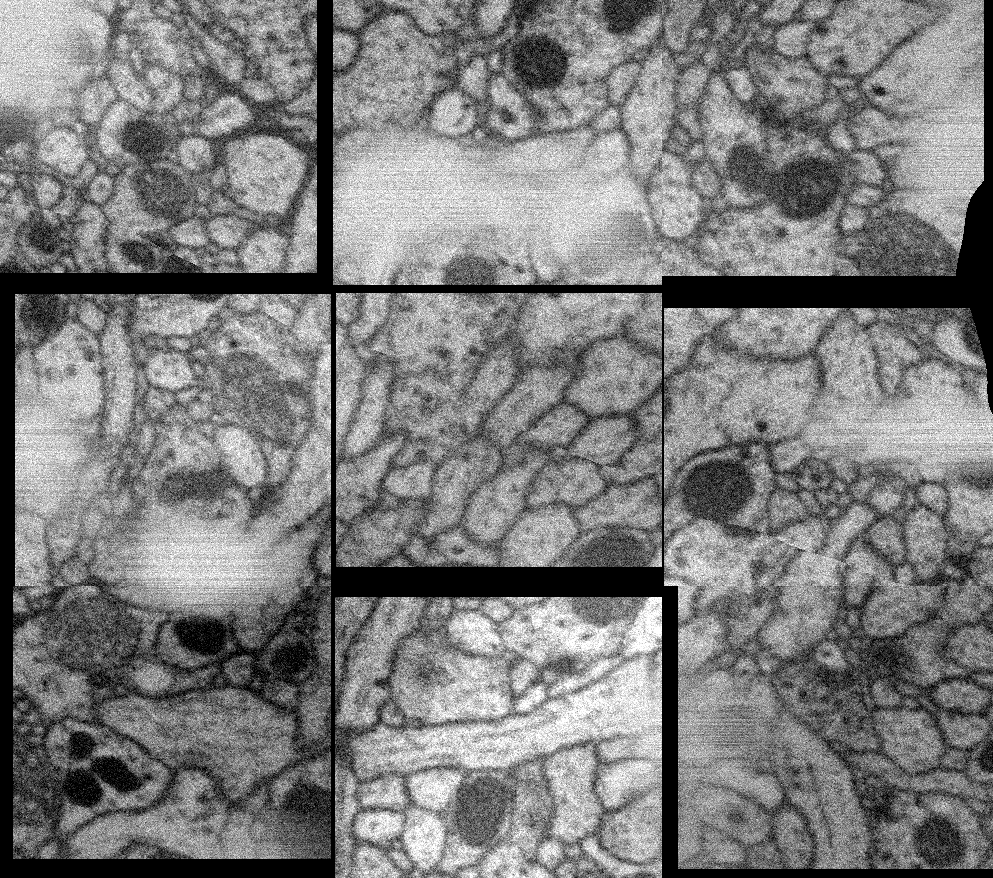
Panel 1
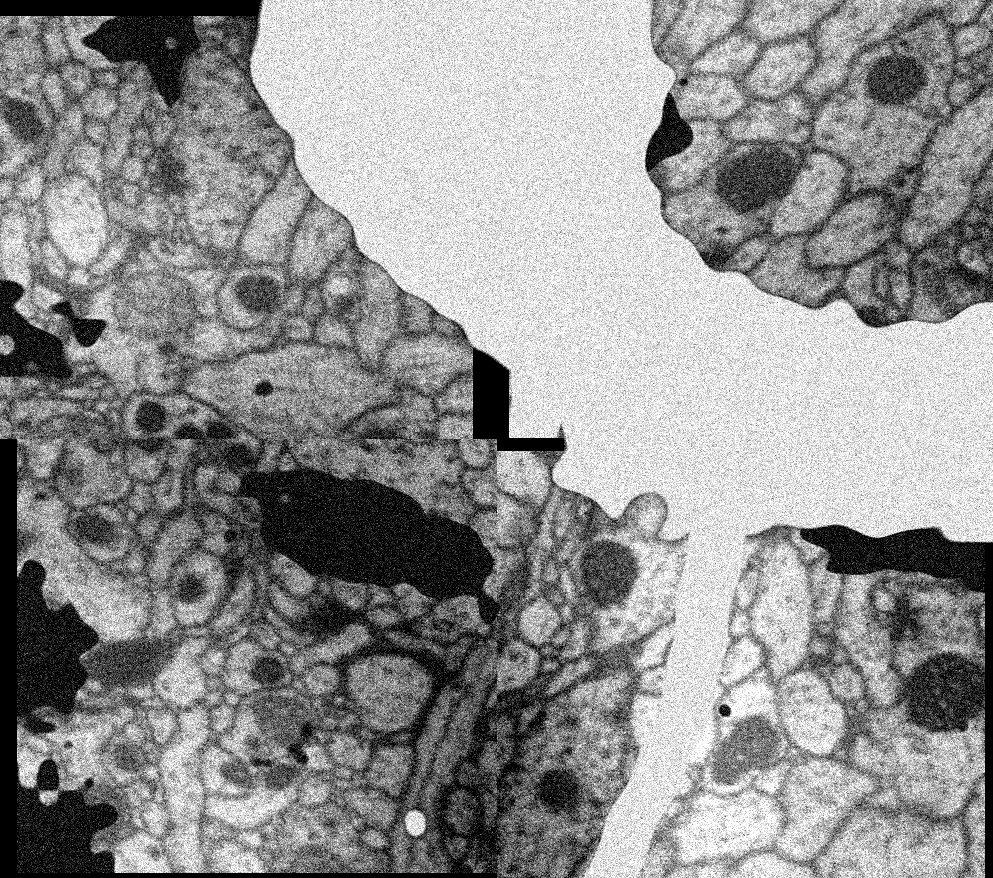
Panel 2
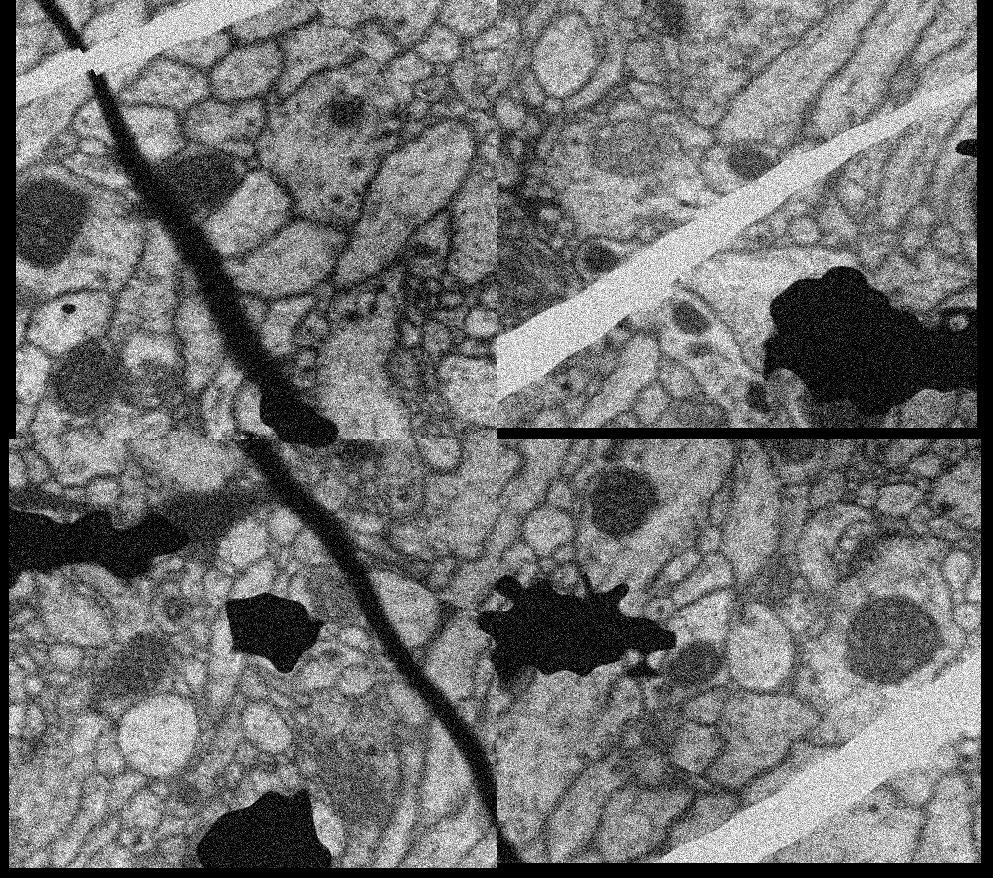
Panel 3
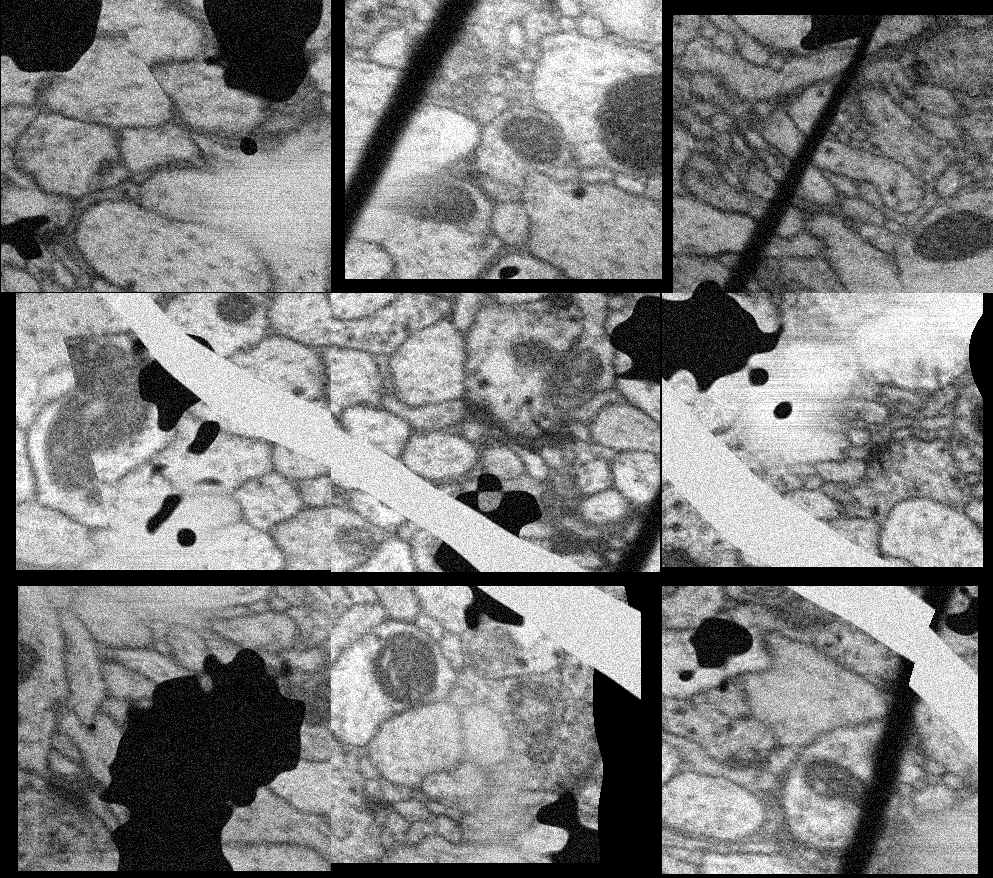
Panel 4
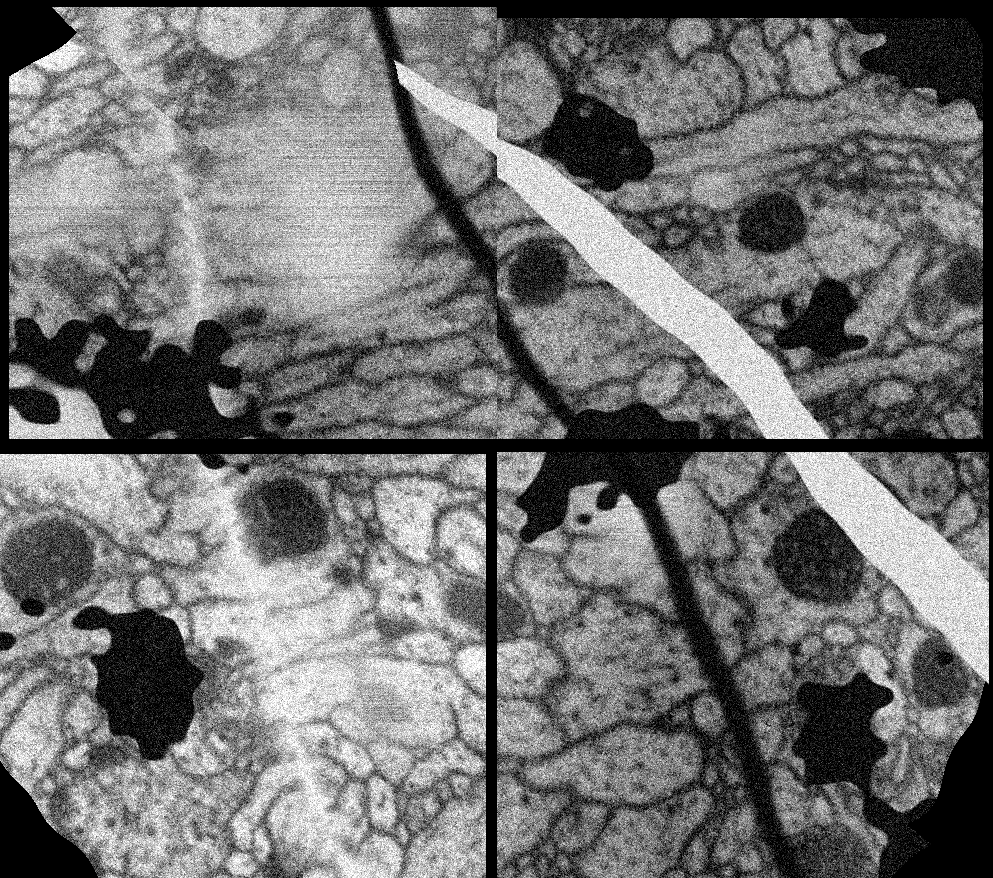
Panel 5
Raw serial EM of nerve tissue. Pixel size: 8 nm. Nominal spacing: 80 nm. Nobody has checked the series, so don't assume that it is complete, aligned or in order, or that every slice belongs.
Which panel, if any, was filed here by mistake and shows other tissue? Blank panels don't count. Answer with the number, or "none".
4

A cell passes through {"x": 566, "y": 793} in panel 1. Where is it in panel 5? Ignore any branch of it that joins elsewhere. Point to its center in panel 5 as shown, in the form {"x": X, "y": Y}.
{"x": 308, "y": 690}

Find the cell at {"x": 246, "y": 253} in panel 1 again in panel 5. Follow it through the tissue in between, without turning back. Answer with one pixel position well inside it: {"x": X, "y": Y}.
{"x": 467, "y": 164}

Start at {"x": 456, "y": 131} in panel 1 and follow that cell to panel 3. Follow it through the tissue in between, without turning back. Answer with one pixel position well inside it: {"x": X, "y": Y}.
{"x": 546, "y": 530}

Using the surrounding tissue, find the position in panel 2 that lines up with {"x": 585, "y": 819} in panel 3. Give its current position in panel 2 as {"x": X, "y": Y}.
{"x": 668, "y": 0}

